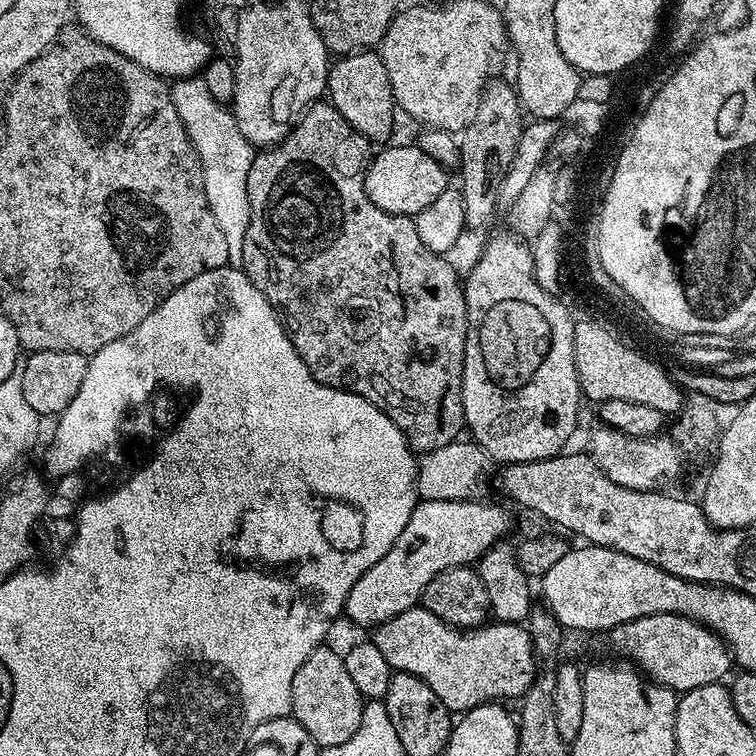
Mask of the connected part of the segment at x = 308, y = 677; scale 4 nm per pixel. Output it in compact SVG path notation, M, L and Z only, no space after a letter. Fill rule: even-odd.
M328 647L314 649L310 658L298 666L294 674L290 713L291 719L297 720L302 730L306 730L306 734L310 734L310 738L321 749L338 746L338 742L346 742L346 738L354 735L354 730L358 730L362 722L362 710L366 703L346 671L343 655Z

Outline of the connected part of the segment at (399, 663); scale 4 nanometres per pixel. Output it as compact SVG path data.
M423 606L402 610L402 614L377 624L370 639L395 671L422 678L453 714L463 714L479 704L523 697L538 667L523 623L488 622L479 628L454 628Z

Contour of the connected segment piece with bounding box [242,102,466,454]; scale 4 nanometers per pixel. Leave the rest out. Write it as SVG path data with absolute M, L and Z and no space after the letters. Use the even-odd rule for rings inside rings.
M331 102L312 104L296 122L292 133L279 144L265 147L252 157L250 178L246 178L246 190L250 194L250 226L246 226L246 242L242 242L242 270L266 294L270 306L275 308L280 323L288 337L292 339L294 350L306 362L310 374L318 382L331 388L345 388L365 396L369 402L376 404L402 430L408 440L408 447L417 453L433 452L442 446L453 443L456 436L465 427L462 410L462 366L464 365L464 338L466 336L466 302L464 301L464 285L461 277L456 277L456 268L441 253L426 250L422 238L418 238L418 230L413 217L390 214L386 210L378 210L374 202L366 194L364 175L370 159L370 141L338 110Z

